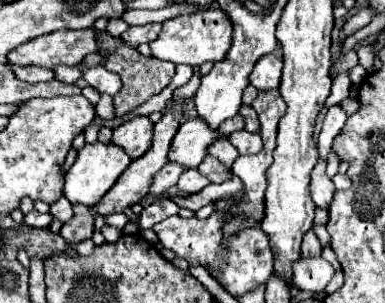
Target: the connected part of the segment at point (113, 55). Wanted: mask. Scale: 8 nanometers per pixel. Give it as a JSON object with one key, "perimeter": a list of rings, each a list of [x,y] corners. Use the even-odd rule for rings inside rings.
{"perimeter":[[[97,31],[97,39],[99,39],[99,45],[101,45],[101,51],[107,51],[105,67],[109,71],[117,73],[121,77],[121,81],[123,81],[123,89],[113,97],[113,101],[115,101],[115,115],[117,117],[123,117],[125,113],[129,113],[131,109],[139,107],[141,103],[145,103],[153,95],[161,93],[169,85],[171,77],[175,75],[175,65],[173,63],[155,59],[155,57],[143,57],[137,49],[131,49],[119,37],[111,37],[105,31]]]}

